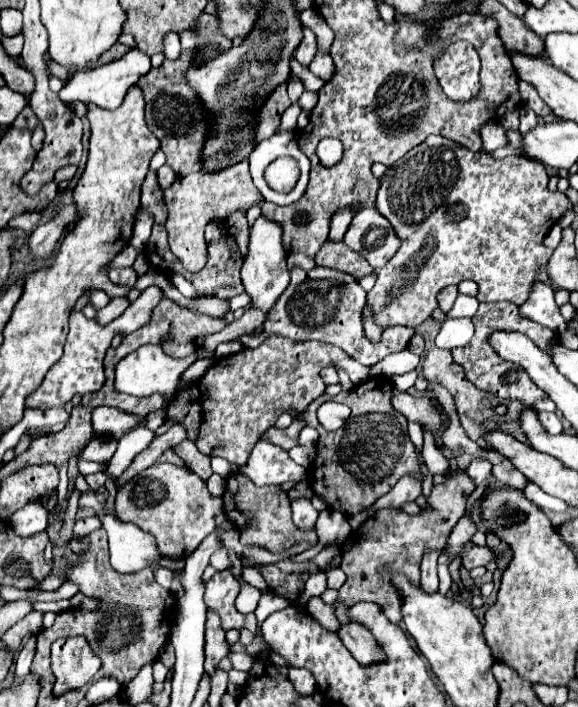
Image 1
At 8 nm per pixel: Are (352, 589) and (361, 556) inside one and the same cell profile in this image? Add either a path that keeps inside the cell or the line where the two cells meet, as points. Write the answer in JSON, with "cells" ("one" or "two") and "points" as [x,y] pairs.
{"cells":"one","points":[[357,574]]}

